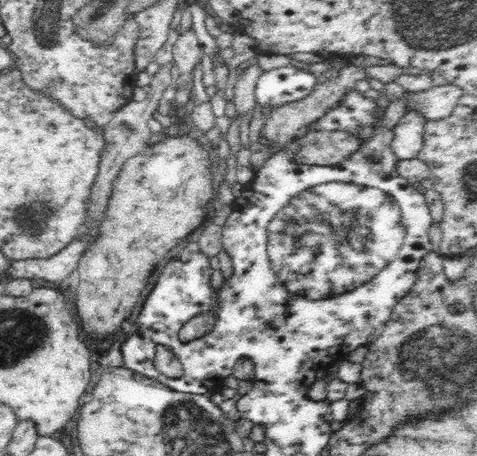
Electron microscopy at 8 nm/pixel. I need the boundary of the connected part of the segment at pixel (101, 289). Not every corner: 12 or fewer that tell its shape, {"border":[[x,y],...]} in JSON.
{"border":[[158,136],[124,163],[77,266],[100,340],[216,197],[206,150]]}

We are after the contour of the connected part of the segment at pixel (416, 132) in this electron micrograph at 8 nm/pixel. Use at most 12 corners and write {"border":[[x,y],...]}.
{"border":[[407,110],[393,128],[397,160],[412,159],[423,145],[425,118]]}

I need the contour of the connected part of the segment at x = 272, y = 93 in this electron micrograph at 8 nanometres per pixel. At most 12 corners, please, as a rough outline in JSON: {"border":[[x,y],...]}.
{"border":[[287,66],[262,72],[254,98],[262,107],[309,95],[316,76]]}

